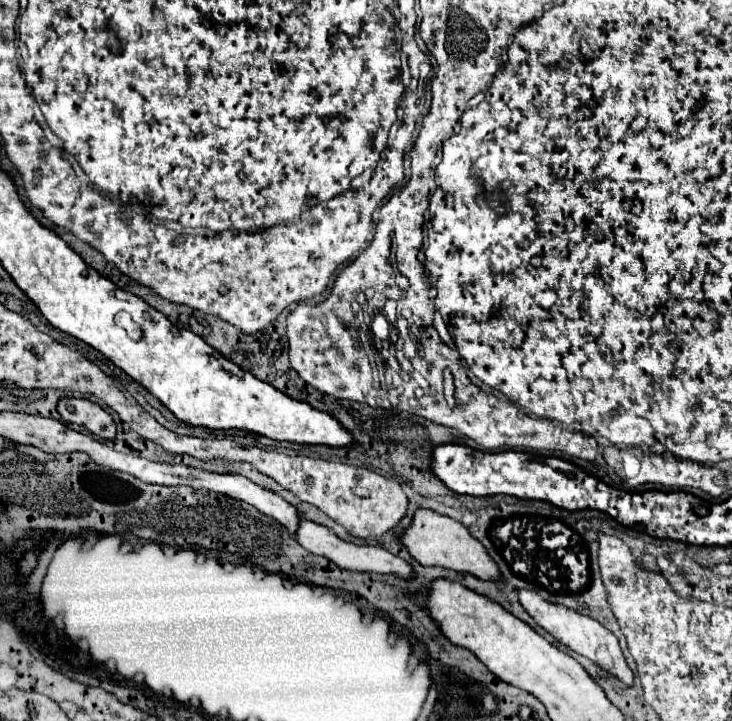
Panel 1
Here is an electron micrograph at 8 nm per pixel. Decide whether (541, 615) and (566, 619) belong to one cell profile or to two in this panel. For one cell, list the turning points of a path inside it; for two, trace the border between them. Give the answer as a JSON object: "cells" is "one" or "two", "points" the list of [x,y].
{"cells":"one","points":[[553,618]]}

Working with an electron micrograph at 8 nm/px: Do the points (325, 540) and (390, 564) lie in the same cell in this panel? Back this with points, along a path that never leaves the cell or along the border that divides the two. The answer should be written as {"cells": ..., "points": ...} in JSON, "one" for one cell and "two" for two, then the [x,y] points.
{"cells":"one","points":[[356,556]]}

